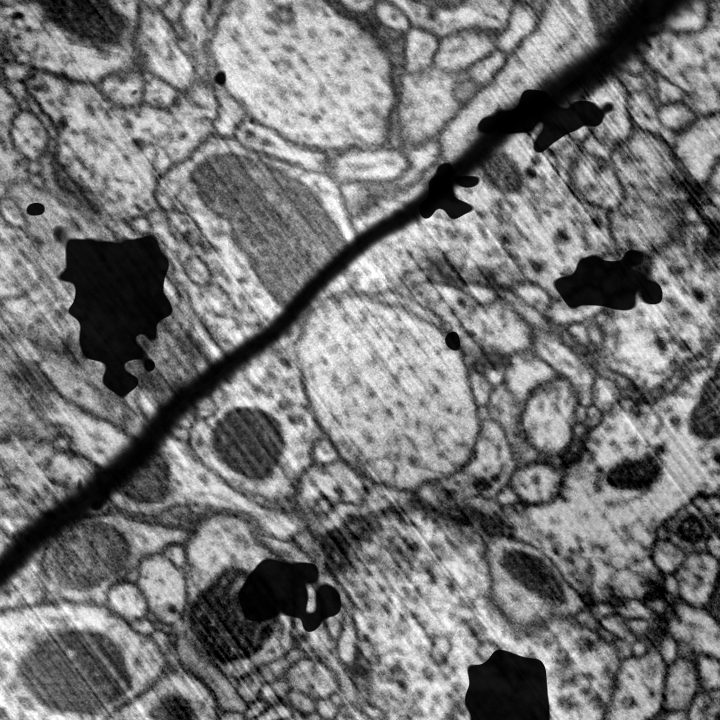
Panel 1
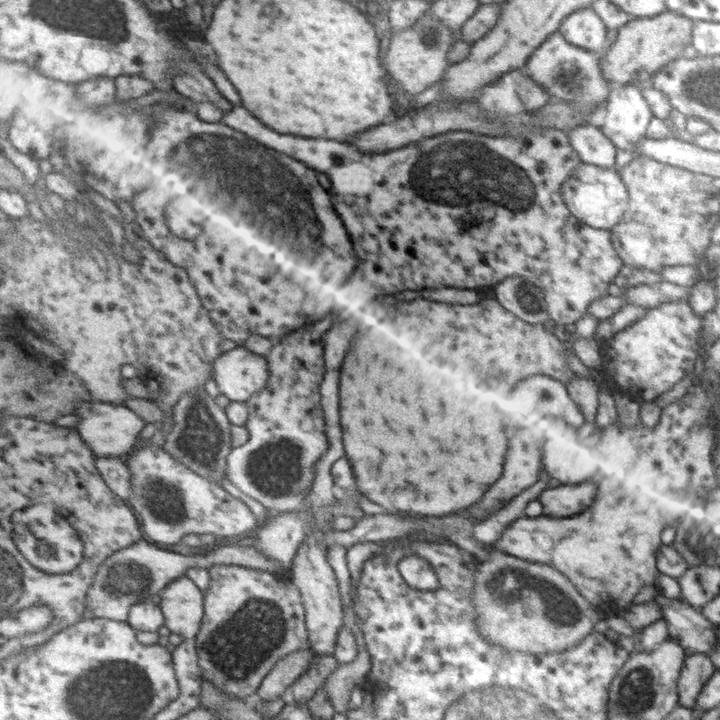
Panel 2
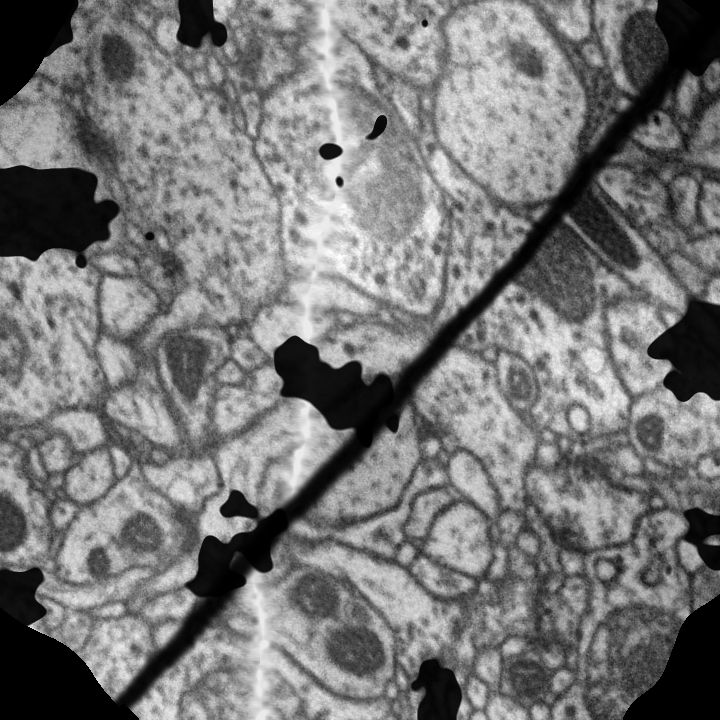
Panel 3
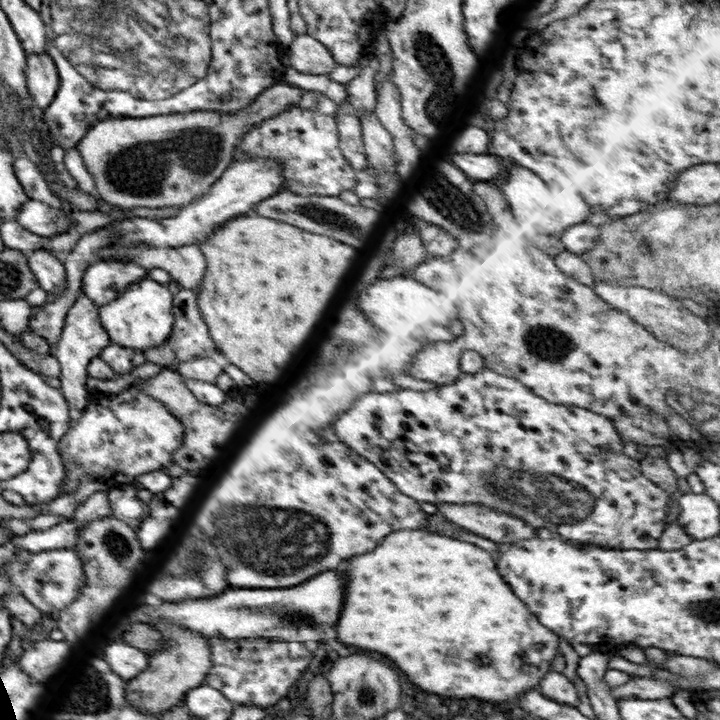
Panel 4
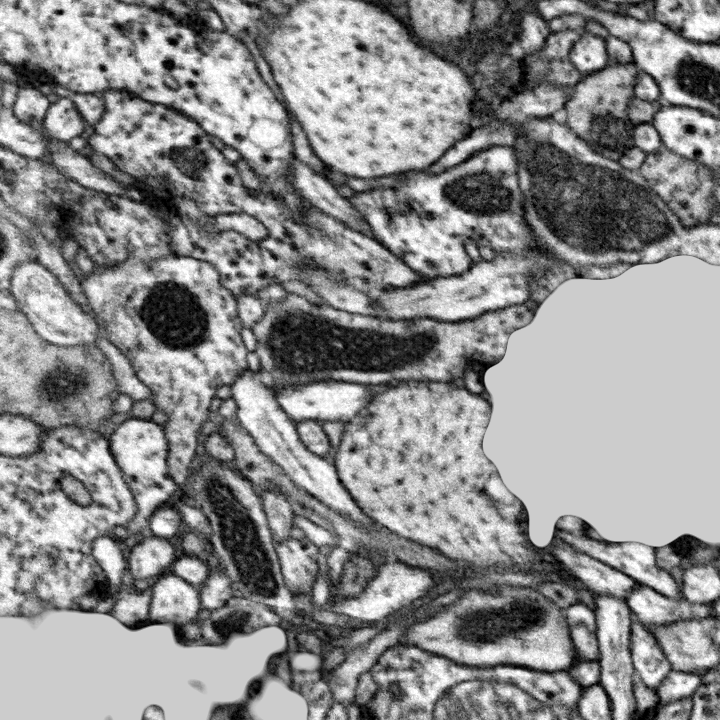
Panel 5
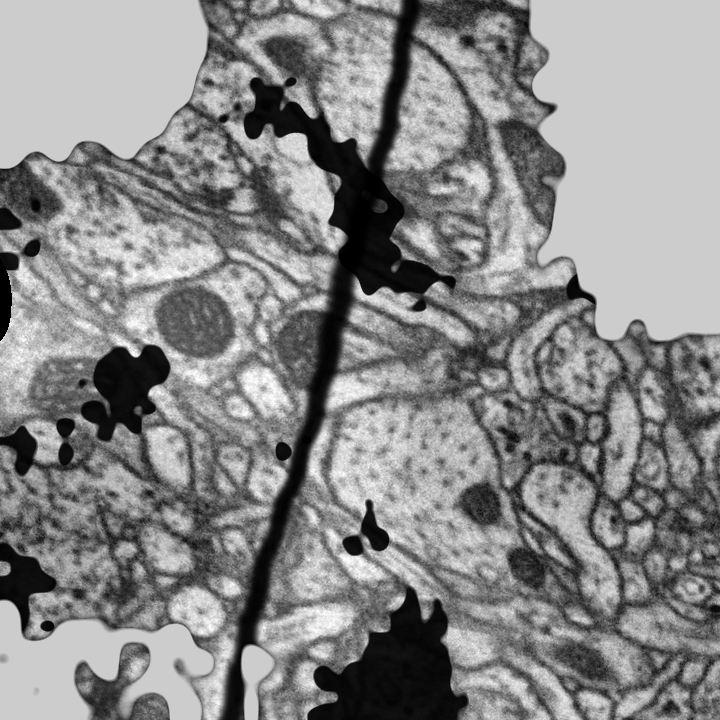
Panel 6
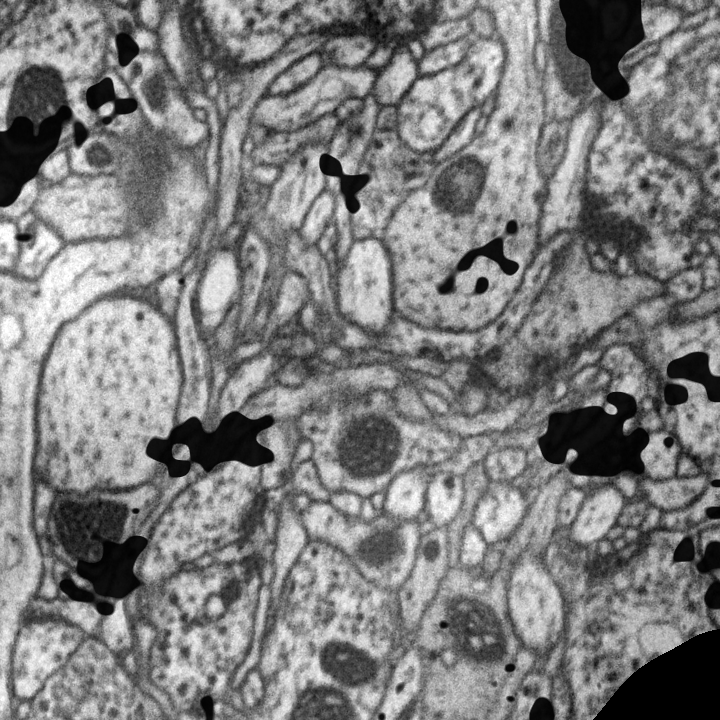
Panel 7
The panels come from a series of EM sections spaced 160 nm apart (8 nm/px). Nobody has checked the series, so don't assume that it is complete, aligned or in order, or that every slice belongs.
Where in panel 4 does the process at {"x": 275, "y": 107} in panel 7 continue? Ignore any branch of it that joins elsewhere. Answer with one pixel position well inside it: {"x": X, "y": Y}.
{"x": 50, "y": 273}

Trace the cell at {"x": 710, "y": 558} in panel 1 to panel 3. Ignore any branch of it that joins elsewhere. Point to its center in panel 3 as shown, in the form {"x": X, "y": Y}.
{"x": 505, "y": 716}

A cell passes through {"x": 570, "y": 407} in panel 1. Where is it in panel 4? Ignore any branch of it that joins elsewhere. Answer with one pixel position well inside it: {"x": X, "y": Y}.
{"x": 140, "y": 319}

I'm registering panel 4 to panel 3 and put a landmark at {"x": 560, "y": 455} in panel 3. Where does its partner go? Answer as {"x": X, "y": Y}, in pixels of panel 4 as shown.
{"x": 157, "y": 464}

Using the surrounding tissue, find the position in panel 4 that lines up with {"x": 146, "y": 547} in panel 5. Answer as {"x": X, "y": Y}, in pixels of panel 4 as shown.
{"x": 486, "y": 111}

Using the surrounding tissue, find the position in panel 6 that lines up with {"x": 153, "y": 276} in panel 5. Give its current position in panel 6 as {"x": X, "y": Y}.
{"x": 169, "y": 280}

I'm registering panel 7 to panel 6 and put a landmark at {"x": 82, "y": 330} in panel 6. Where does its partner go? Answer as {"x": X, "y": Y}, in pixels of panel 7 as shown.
{"x": 421, "y": 640}

